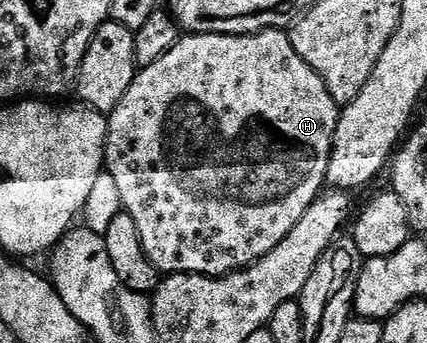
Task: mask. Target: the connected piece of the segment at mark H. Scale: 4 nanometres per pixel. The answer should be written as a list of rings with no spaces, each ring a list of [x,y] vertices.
[[[270,28],[264,32],[254,32],[244,36],[233,34],[183,34],[153,66],[139,68],[133,78],[133,86],[125,90],[125,98],[117,102],[117,106],[107,116],[107,147],[105,149],[105,171],[117,182],[117,191],[121,194],[123,211],[133,218],[133,226],[137,226],[137,234],[141,238],[141,246],[163,274],[201,274],[202,276],[226,276],[239,268],[248,268],[257,262],[313,206],[327,184],[327,171],[333,138],[339,121],[340,105],[329,94],[325,82],[310,68],[293,50],[293,42],[286,31]]]

